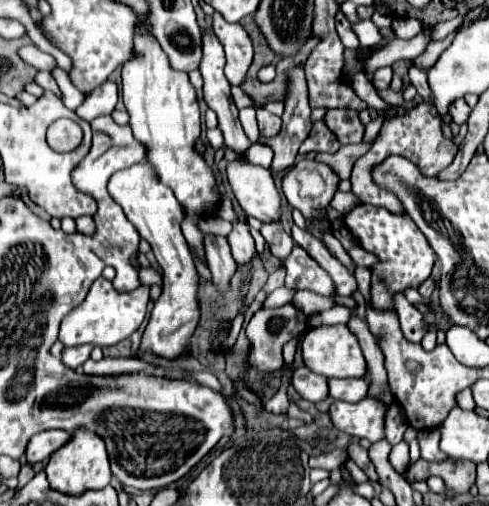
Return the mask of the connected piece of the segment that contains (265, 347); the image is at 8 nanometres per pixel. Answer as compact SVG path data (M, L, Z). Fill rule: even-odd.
M293 301L285 303L283 307L277 307L277 309L259 309L251 317L251 321L245 329L245 333L251 341L251 365L261 373L279 371L283 367L283 345L305 331L307 331L307 315L301 309L297 309L293 305Z

